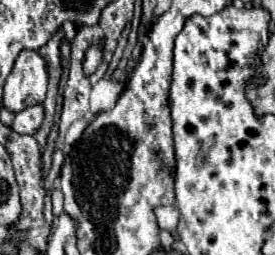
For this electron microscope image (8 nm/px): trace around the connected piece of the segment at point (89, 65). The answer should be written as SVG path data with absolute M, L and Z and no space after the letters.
M93 45L87 49L85 53L85 61L83 61L83 69L85 73L93 73L97 69L97 65L101 63L101 57L103 57L103 51L101 51L101 45Z

